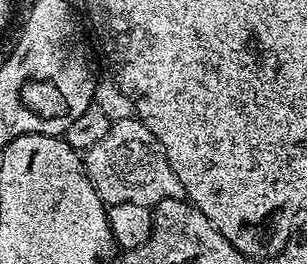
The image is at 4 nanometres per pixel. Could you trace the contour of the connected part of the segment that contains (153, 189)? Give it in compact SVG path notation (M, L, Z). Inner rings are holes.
M135 117L114 122L110 132L106 132L94 148L87 150L82 161L88 179L107 207L146 204L154 208L162 200L179 198L184 193L182 184L178 184L178 176L174 176L174 168L170 168L170 160L166 160L162 144L158 144L156 137Z

